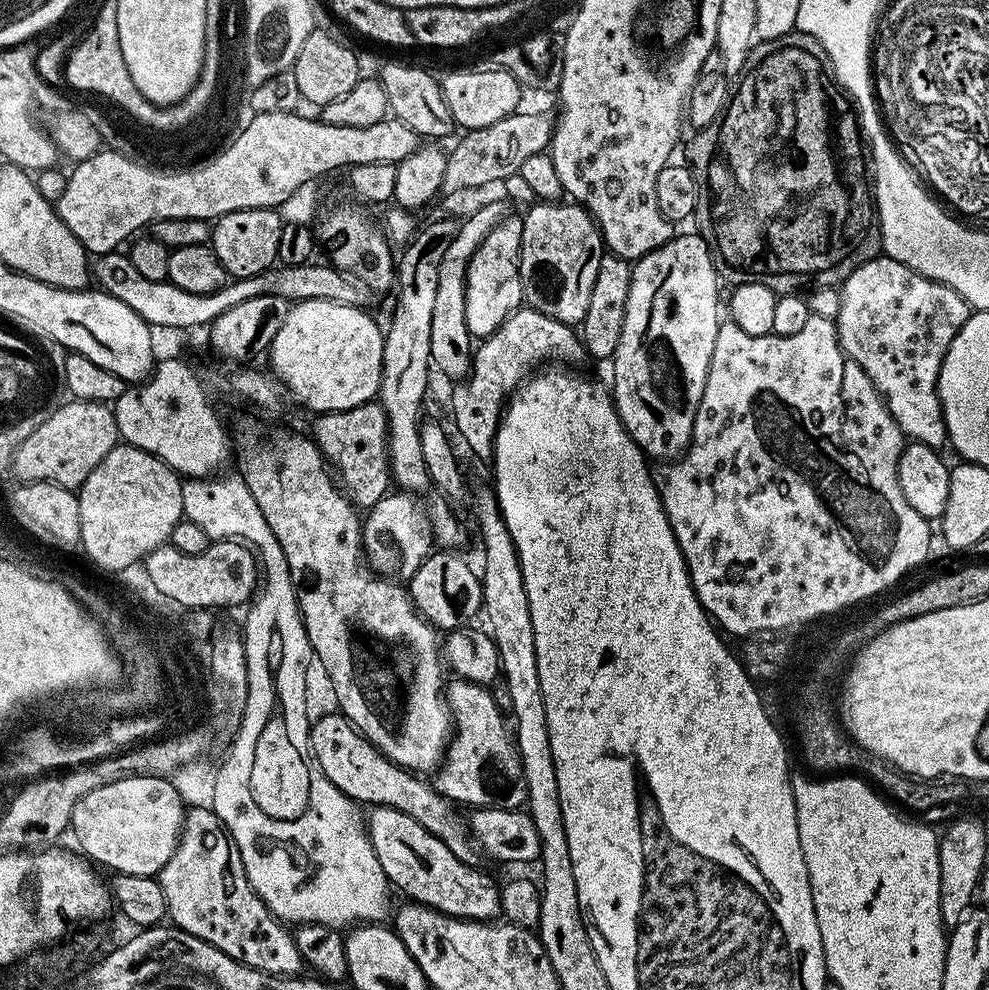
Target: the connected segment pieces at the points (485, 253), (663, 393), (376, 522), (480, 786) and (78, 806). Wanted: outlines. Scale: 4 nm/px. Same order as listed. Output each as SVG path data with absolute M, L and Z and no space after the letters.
M508 214L500 224L494 226L485 240L478 246L468 264L465 278L466 326L476 338L489 336L506 322L511 312L521 307L524 299L520 281L520 243L522 242L522 219Z
M699 234L673 235L667 244L641 256L632 264L622 338L618 338L618 350L610 361L610 395L630 438L634 438L645 457L653 461L671 462L683 456L692 440L698 402L702 402L702 394L706 390L710 358L721 335L720 288L716 285L716 272L717 265L713 264L710 250Z
M402 490L390 492L367 511L361 525L361 547L367 551L374 549L374 562L377 566L374 562L373 565L377 569L391 569L400 580L412 578L418 566L431 553L434 540L431 521L415 500L411 493Z
M459 678L453 681L447 687L446 699L454 721L454 735L434 776L436 791L460 806L492 806L503 801L500 800L503 796L523 797L520 753L516 751L509 725L508 728L504 725L505 713L495 704L485 685Z
M137 774L127 776L118 782L111 783L108 787L99 787L84 795L75 804L75 813L70 825L79 846L91 861L97 865L104 865L121 872L121 877L127 876L151 876L155 877L173 856L180 839L180 831L183 828L186 805L178 794L171 779L160 776L148 776L149 774Z

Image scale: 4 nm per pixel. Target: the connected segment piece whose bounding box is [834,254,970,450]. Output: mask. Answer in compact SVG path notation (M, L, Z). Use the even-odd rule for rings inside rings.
M883 254L859 265L838 293L840 309L834 323L844 355L870 378L909 441L943 449L948 431L936 387L946 350L968 321L970 305L950 286Z

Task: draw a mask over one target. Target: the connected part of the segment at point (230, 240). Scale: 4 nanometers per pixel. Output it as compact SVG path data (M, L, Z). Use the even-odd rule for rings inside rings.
M247 208L216 217L211 225L210 247L229 277L254 276L277 263L281 213L270 208Z

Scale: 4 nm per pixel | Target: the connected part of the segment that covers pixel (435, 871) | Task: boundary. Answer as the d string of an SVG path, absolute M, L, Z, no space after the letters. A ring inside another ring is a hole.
M376 806L371 809L371 816L368 817L367 829L368 835L371 838L371 844L375 848L375 853L378 854L378 860L382 864L382 870L388 875L388 883L393 889L405 892L407 899L409 901L415 902L417 904L425 904L428 908L435 908L438 912L444 912L448 916L458 916L461 920L482 920L485 922L491 921L493 919L492 915L497 915L500 912L500 890L501 885L499 883L495 884L490 877L487 876L484 872L479 872L479 867L463 864L456 855L453 854L453 851L450 850L448 846L441 839L438 839L436 835L432 835L426 830L416 819L410 818L409 815L406 815L405 812L394 810L393 808L386 808L383 806Z

